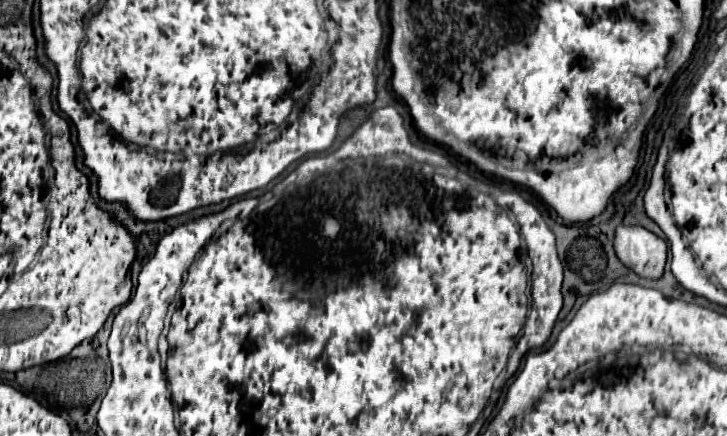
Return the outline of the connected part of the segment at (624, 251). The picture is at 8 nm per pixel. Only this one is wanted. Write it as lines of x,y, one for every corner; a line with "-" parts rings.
618,226
614,248
620,262
640,278
662,278
668,250
662,238
642,226

